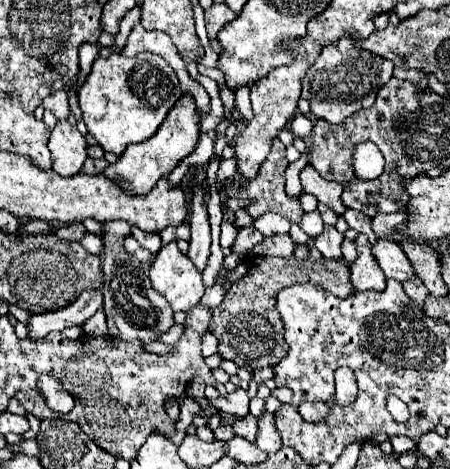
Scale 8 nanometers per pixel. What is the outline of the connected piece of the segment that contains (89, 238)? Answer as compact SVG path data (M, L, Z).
M85 233L85 237L81 239L83 247L89 251L89 253L95 253L95 255L101 255L101 239L99 235L93 235L93 233Z

